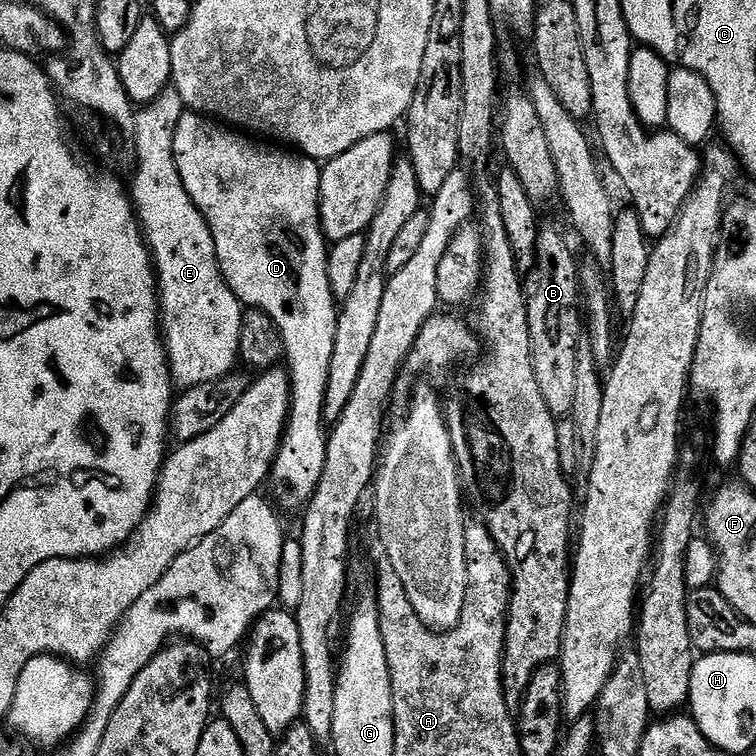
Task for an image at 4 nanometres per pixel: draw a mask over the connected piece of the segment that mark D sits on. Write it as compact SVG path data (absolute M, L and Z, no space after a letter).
M185 110L174 134L174 158L178 174L182 174L182 186L186 186L186 194L190 194L202 218L206 218L210 234L214 234L214 250L218 254L222 278L226 278L230 290L241 305L266 313L282 334L286 371L292 382L292 405L288 411L288 425L284 428L280 449L272 464L271 499L281 509L284 507L288 512L299 513L314 498L318 480L322 478L326 466L329 429L324 419L324 403L330 382L330 362L334 358L334 334L338 315L338 301L332 295L328 277L329 245L320 225L322 168L317 161L306 155L293 154L267 143L255 144L247 138L252 139L231 127L221 126L198 112Z

